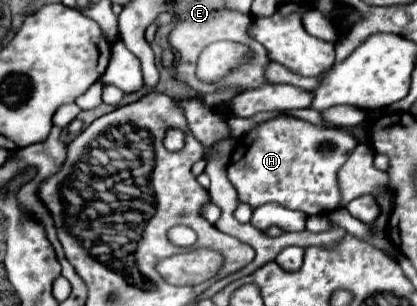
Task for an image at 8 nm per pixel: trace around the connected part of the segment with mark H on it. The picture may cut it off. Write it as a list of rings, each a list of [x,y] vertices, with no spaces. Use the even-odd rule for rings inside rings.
[[[281,114],[257,124],[253,130],[249,130],[247,134],[235,140],[235,148],[231,152],[231,160],[227,166],[227,176],[239,194],[239,202],[249,204],[253,210],[263,204],[275,202],[289,210],[299,210],[299,212],[307,210],[305,212],[307,216],[325,214],[335,210],[341,200],[341,194],[337,188],[337,170],[347,160],[347,156],[353,152],[355,146],[357,146],[357,140],[347,132],[317,128],[307,120],[295,118],[291,114]]]

